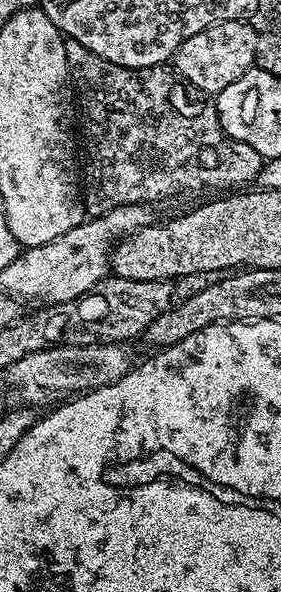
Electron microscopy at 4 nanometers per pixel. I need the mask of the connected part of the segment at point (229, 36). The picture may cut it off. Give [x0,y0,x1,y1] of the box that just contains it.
[171,21,258,95]

